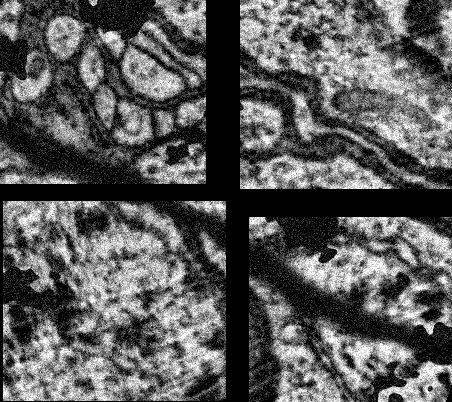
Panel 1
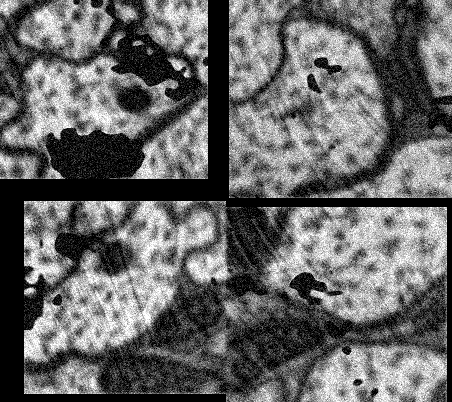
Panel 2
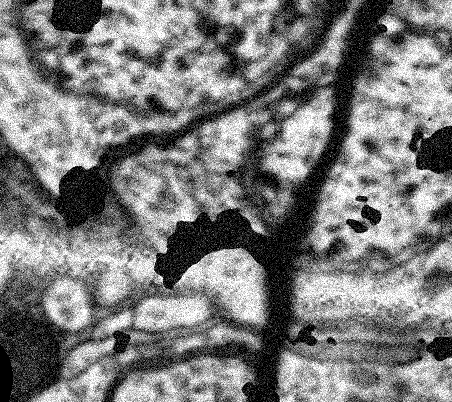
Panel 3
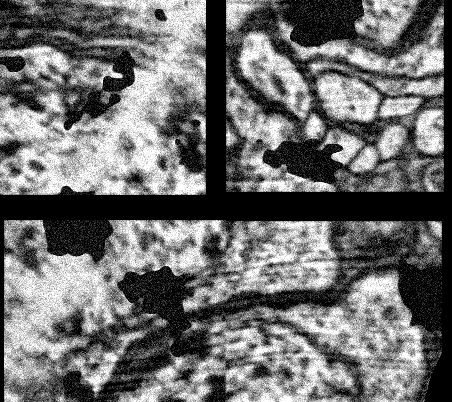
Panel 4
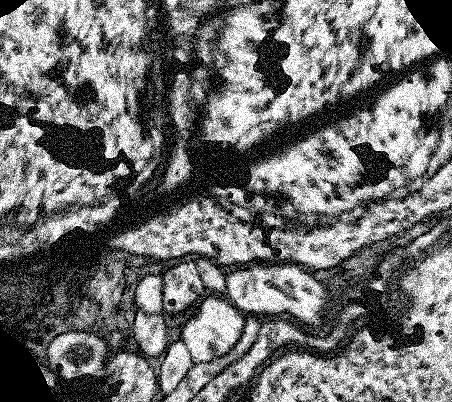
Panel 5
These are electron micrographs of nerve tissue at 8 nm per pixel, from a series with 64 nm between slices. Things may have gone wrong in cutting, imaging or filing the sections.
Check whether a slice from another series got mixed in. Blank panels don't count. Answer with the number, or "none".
2

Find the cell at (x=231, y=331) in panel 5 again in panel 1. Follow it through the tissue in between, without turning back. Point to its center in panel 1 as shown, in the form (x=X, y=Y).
(x=143, y=72)

